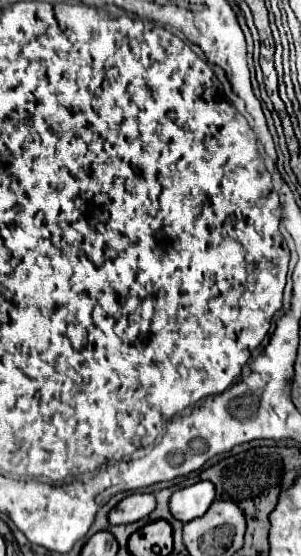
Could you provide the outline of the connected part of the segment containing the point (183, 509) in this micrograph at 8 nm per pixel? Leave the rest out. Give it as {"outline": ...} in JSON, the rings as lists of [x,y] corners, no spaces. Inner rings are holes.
{"outline":[[[199,481],[195,485],[177,489],[169,497],[169,511],[175,519],[187,523],[195,517],[205,515],[209,505],[215,501],[215,487],[209,481]]]}

